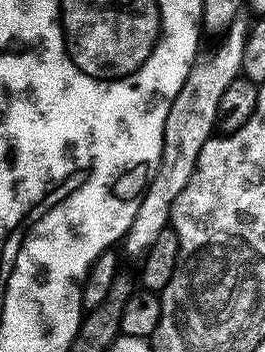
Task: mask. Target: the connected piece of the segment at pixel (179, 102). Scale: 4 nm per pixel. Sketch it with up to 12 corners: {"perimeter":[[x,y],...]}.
{"perimeter":[[236,21],[196,62],[165,117],[163,152],[123,246],[141,257],[216,130],[217,105],[243,70]]}

